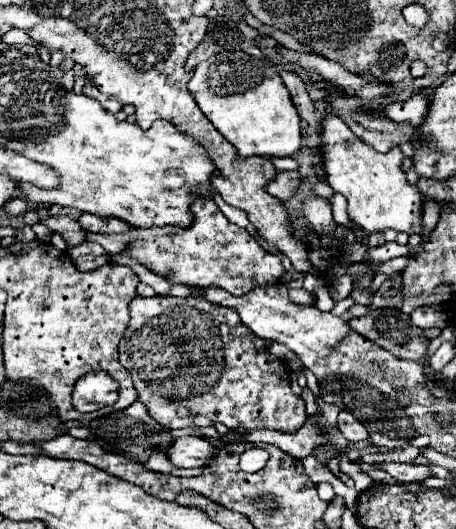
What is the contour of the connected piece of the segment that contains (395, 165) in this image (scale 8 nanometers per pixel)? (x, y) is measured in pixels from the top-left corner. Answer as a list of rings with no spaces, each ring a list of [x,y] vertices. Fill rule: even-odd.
[[[327,115],[321,119],[321,147],[319,157],[325,171],[327,183],[333,191],[341,193],[349,205],[349,217],[367,233],[373,231],[405,231],[421,233],[421,193],[407,185],[405,173],[401,171],[403,153],[393,147],[387,153],[379,153],[365,145],[339,115]]]

